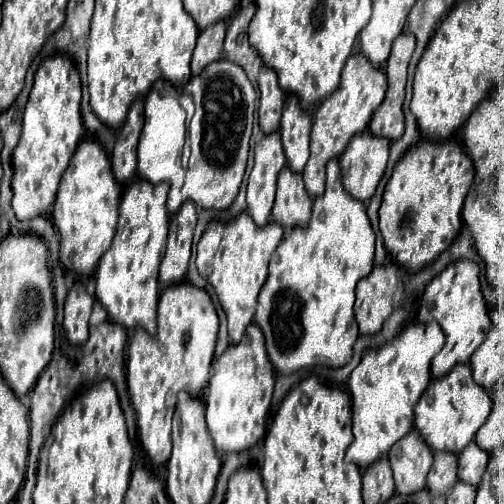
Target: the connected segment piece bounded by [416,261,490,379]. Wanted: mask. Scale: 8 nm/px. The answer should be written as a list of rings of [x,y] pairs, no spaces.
[[[454,261],[442,273],[438,273],[428,283],[428,287],[422,295],[420,311],[418,311],[416,319],[422,325],[436,321],[442,327],[442,333],[446,337],[442,351],[432,361],[432,375],[436,375],[440,379],[440,377],[448,375],[448,371],[452,371],[452,367],[456,367],[458,363],[468,363],[472,353],[486,339],[488,327],[490,327],[488,307],[482,297],[480,281],[478,281],[478,265],[472,261]]]

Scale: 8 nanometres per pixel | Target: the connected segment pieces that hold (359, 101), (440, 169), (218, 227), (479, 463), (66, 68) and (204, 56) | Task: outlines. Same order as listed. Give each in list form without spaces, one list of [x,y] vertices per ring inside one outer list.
[[[360,53],[350,55],[342,71],[340,89],[334,91],[330,97],[326,97],[314,113],[314,125],[310,135],[310,159],[304,167],[304,185],[310,197],[320,197],[324,193],[326,163],[334,157],[340,157],[350,139],[368,129],[368,119],[372,117],[372,111],[382,103],[384,91],[386,91],[384,71],[372,67],[368,59]]]
[[[422,141],[414,149],[410,149],[410,153],[406,153],[404,159],[396,165],[386,185],[382,207],[380,207],[380,233],[388,253],[402,267],[410,271],[420,271],[452,245],[454,237],[462,227],[462,203],[466,199],[472,179],[474,179],[472,161],[462,151],[462,147],[454,141],[444,141],[444,143]]]
[[[240,213],[230,223],[208,223],[200,243],[196,265],[200,275],[214,287],[218,301],[228,317],[228,333],[232,343],[240,343],[246,327],[256,313],[256,297],[268,279],[268,263],[276,251],[284,229],[270,221],[266,227],[256,227],[248,213]]]
[[[472,441],[464,451],[458,455],[458,479],[470,485],[478,485],[488,465],[488,453],[478,449]]]
[[[66,55],[48,57],[36,71],[34,87],[24,111],[22,137],[14,149],[14,177],[12,177],[12,207],[18,219],[34,219],[52,209],[56,191],[68,161],[72,159],[80,137],[82,137],[82,115],[80,115],[80,77]]]
[[[218,21],[212,27],[206,27],[204,31],[200,31],[198,35],[198,43],[192,55],[192,75],[200,75],[200,71],[204,71],[204,67],[212,61],[216,61],[220,57],[220,47],[224,43],[224,35],[226,35],[226,23]]]

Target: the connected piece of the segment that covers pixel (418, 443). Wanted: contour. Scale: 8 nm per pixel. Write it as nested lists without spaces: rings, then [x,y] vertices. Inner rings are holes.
[[[410,431],[400,443],[394,443],[388,459],[394,471],[396,493],[412,495],[412,491],[426,489],[426,475],[432,467],[434,455],[416,431]]]

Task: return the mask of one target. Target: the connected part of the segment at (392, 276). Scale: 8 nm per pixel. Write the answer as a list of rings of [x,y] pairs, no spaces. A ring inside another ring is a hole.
[[[394,265],[374,267],[356,287],[354,315],[360,335],[374,335],[392,313],[392,297],[398,287],[398,273]]]

